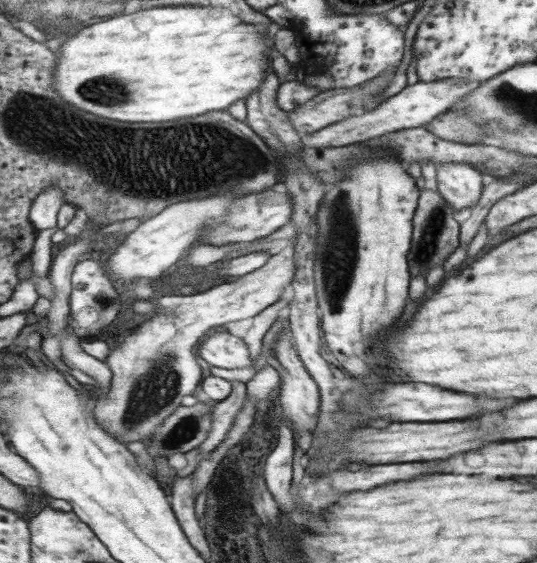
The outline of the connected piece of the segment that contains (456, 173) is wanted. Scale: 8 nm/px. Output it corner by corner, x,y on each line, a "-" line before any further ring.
441,162
436,168
436,190
455,211
477,204
482,194
481,172
463,162

